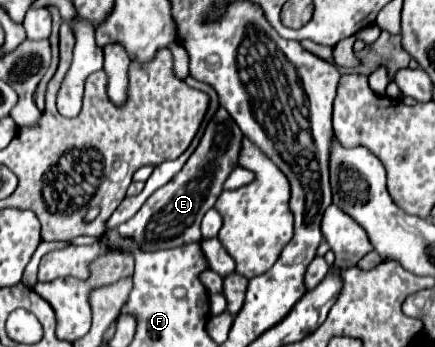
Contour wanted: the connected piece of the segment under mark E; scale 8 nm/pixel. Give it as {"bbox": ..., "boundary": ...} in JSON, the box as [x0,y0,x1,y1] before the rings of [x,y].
{"bbox":[117,106,243,252],"boundary":[[[219,106],[209,124],[205,126],[199,146],[189,156],[185,166],[177,172],[173,180],[155,190],[137,214],[117,228],[117,234],[131,238],[139,248],[145,248],[145,252],[167,250],[199,242],[203,238],[199,228],[201,218],[209,208],[215,206],[219,194],[223,192],[223,182],[229,176],[229,172],[233,172],[239,166],[237,158],[241,150],[241,140],[243,132],[237,128],[229,112]]]}

